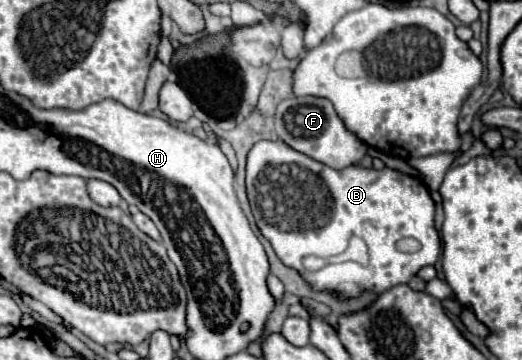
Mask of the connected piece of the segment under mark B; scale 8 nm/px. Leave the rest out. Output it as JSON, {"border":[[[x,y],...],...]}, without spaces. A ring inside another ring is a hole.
{"border":[[[260,140],[248,152],[246,192],[248,192],[252,214],[256,218],[256,224],[262,236],[272,244],[278,258],[288,268],[296,268],[306,280],[310,280],[310,276],[314,274],[308,274],[302,268],[302,258],[310,254],[322,256],[322,258],[336,256],[340,254],[340,250],[348,248],[348,240],[352,234],[362,236],[368,244],[370,264],[374,268],[374,288],[376,288],[374,292],[386,292],[398,284],[410,282],[410,278],[422,266],[434,264],[440,256],[440,236],[434,228],[434,202],[428,194],[426,184],[420,178],[412,178],[392,168],[374,170],[374,168],[362,168],[362,166],[348,166],[344,170],[334,170],[290,148],[282,140],[276,140],[276,142]],[[406,240],[416,240],[418,248],[404,250],[404,246],[400,244],[404,244]]]}

